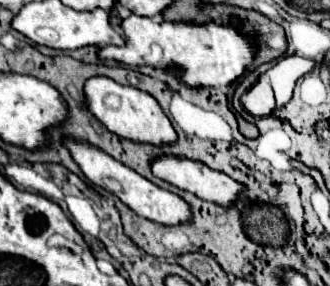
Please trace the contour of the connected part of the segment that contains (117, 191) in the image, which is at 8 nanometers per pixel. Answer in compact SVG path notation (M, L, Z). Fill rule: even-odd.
M65 140L65 146L71 150L73 160L81 166L81 170L87 176L89 182L93 182L95 186L101 186L103 190L109 190L111 194L115 194L135 214L139 214L139 216L143 216L143 218L147 218L151 222L163 224L163 226L177 226L177 224L191 222L191 218L193 218L191 206L181 196L177 196L173 192L167 192L167 190L155 186L147 178L139 176L137 172L133 172L125 164L117 162L109 154L105 154L105 152L89 146L89 144L79 144L79 142L73 142L73 140Z

